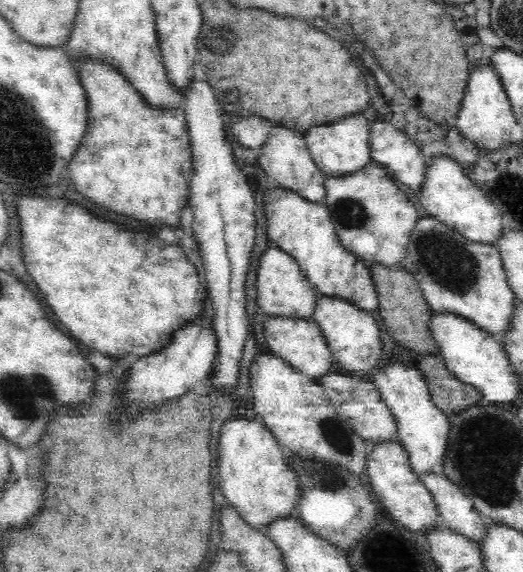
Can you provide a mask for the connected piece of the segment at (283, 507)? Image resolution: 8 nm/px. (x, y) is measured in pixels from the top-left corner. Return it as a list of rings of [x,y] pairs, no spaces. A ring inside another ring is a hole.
[[[259,419],[229,420],[221,426],[217,446],[219,488],[227,502],[251,526],[263,531],[269,521],[293,516],[298,497],[298,480],[295,473],[283,464],[285,454],[271,431]]]

